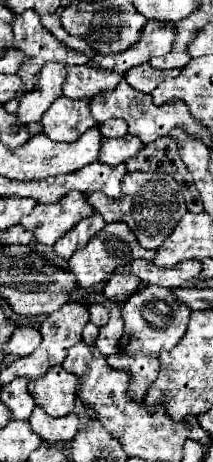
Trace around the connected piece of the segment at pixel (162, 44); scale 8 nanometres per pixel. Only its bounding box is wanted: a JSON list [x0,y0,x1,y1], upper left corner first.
[92,20,176,74]

